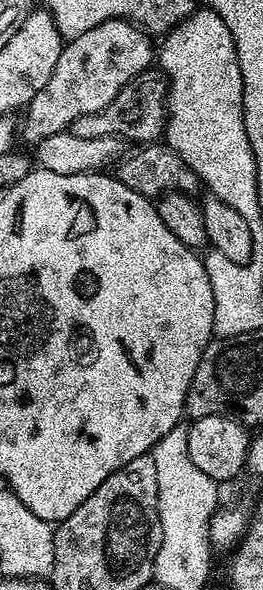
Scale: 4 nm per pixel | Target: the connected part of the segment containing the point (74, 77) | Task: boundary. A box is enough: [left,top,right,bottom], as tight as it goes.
[24,18,154,146]

